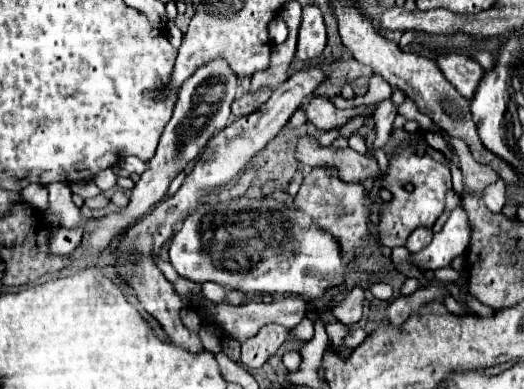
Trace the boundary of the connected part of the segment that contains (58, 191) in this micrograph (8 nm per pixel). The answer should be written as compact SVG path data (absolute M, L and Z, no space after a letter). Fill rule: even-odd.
M52 183L48 185L50 191L50 209L42 211L44 217L50 221L52 215L60 215L62 227L76 227L80 225L80 211L72 201L72 191L68 183Z

